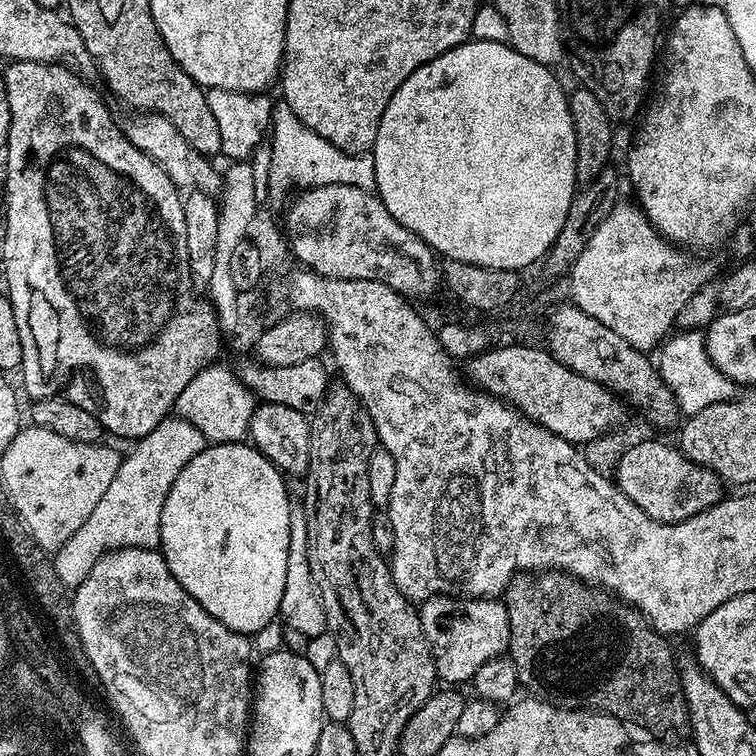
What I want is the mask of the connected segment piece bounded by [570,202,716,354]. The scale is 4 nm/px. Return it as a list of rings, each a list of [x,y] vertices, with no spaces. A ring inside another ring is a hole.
[[[617,202],[602,218],[598,230],[594,230],[594,238],[586,242],[586,250],[578,254],[572,264],[571,303],[581,308],[590,318],[602,322],[602,326],[610,326],[614,334],[626,338],[630,346],[634,346],[645,354],[659,349],[664,344],[666,337],[673,331],[672,323],[680,316],[684,304],[688,304],[696,296],[696,291],[711,278],[716,272],[716,264],[712,260],[699,260],[699,255],[688,254],[684,257],[676,244],[664,239],[652,225],[643,209],[636,202],[624,204]]]

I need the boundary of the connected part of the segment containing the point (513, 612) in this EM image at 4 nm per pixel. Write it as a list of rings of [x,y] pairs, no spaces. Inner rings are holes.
[[[555,570],[539,574],[517,574],[513,576],[512,581],[508,583],[508,587],[502,593],[502,599],[510,618],[510,642],[508,643],[507,655],[512,657],[514,666],[518,670],[520,688],[523,691],[528,691],[525,693],[531,694],[537,700],[545,700],[547,704],[557,704],[560,708],[595,710],[615,716],[621,722],[627,722],[629,725],[637,724],[638,727],[648,731],[645,733],[655,734],[660,738],[676,736],[679,732],[687,733],[689,731],[688,703],[680,685],[678,663],[676,664],[675,658],[672,657],[672,648],[668,645],[671,643],[659,632],[653,630],[652,625],[635,608],[625,604],[623,600],[613,596],[610,592],[586,584],[583,580],[577,580],[576,577],[570,576],[566,572]]]

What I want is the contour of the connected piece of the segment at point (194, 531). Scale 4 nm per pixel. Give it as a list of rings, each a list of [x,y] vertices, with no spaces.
[[[251,443],[212,444],[205,446],[195,458],[189,462],[174,478],[174,486],[170,486],[170,494],[166,494],[166,506],[162,506],[162,522],[160,523],[160,547],[166,566],[170,566],[170,574],[178,578],[182,590],[194,598],[218,622],[222,622],[230,630],[245,634],[255,634],[268,623],[275,621],[280,615],[282,590],[286,588],[286,558],[290,550],[290,510],[293,501],[288,500],[288,488],[285,477],[262,455]]]

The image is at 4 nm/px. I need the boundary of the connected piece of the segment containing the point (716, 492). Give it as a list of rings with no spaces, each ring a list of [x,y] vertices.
[[[644,438],[640,445],[632,446],[621,456],[614,471],[614,480],[620,491],[636,503],[643,512],[658,522],[677,524],[722,498],[722,481],[710,468],[695,464],[686,458],[679,447],[663,444],[660,440]]]

